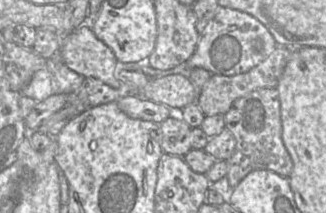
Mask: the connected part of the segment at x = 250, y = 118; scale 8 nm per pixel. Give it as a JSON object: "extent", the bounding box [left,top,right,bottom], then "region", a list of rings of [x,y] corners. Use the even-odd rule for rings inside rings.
{"extent":[224,88,292,188],"region":[[[276,88],[256,89],[236,100],[224,115],[225,128],[235,138],[236,146],[233,155],[227,160],[227,179],[231,188],[251,171],[266,169],[283,177],[289,177],[292,169],[292,159],[282,141],[282,122],[279,93]]]}

